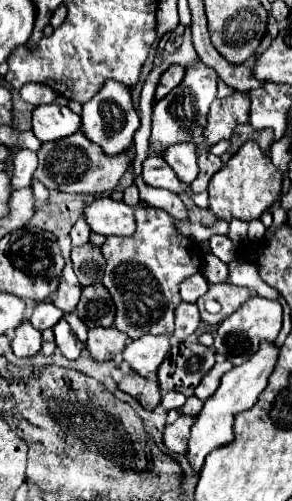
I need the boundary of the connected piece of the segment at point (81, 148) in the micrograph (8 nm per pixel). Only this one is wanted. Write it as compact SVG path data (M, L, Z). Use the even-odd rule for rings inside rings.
M76 132L74 136L66 136L56 142L44 142L40 146L38 154L38 168L34 172L34 180L42 182L46 188L54 188L60 192L112 192L120 180L120 176L126 172L128 164L134 160L134 150L128 148L128 152L118 156L106 156L94 142L86 140L84 132Z

